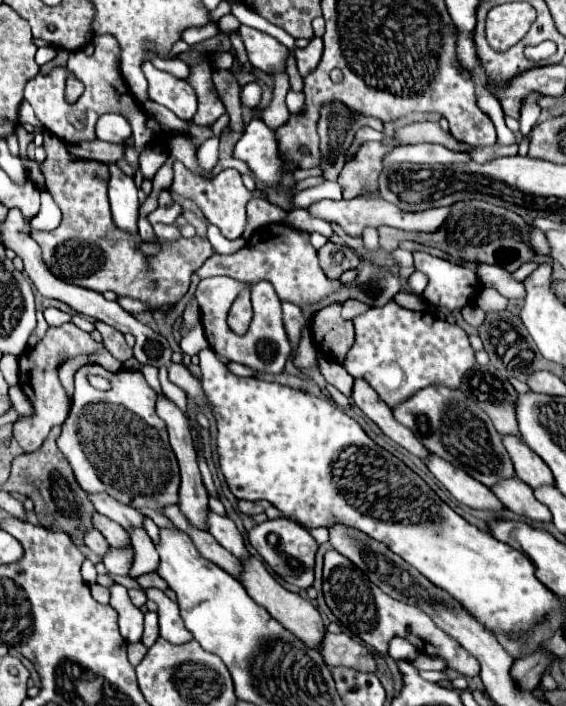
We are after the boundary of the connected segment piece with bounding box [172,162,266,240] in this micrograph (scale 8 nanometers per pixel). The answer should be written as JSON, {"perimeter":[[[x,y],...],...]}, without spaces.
{"perimeter":[[[176,162],[174,164],[174,182],[172,182],[172,192],[176,194],[182,194],[182,196],[188,196],[192,198],[202,214],[206,216],[206,220],[214,226],[220,228],[220,232],[228,238],[228,240],[236,240],[242,236],[244,232],[244,226],[246,226],[246,204],[250,198],[254,196],[262,196],[266,198],[264,192],[260,190],[254,190],[254,192],[248,192],[242,184],[242,178],[236,170],[224,170],[222,174],[218,174],[214,180],[204,180],[196,174],[192,174],[184,164]]]}

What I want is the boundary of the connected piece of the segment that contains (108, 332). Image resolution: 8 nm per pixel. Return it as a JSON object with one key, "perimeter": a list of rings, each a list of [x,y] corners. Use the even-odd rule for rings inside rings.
{"perimeter":[[[98,320],[94,326],[96,326],[96,330],[102,334],[104,348],[108,348],[108,350],[110,350],[110,354],[112,354],[116,360],[126,362],[126,360],[130,360],[130,358],[134,356],[132,348],[126,344],[124,336],[122,336],[118,330],[114,330],[112,326],[108,326],[108,324],[100,322],[100,320]]]}

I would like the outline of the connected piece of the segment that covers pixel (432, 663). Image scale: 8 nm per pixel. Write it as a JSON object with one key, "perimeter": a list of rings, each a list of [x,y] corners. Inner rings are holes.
{"perimeter":[[[420,654],[416,660],[412,660],[412,664],[418,670],[438,670],[438,672],[444,672],[448,668],[442,658],[438,658],[438,656],[426,656],[426,654]]]}

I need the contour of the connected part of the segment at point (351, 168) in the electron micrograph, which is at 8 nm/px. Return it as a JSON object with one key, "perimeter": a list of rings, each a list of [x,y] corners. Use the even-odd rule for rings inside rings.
{"perimeter":[[[368,142],[360,146],[360,150],[344,164],[338,176],[338,184],[344,190],[344,198],[356,198],[364,192],[378,190],[380,166],[390,150],[392,148],[382,142]]]}

